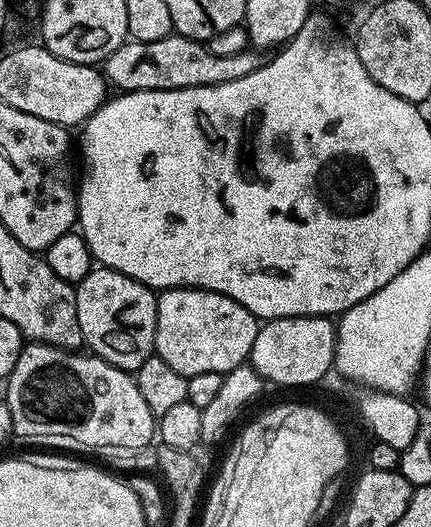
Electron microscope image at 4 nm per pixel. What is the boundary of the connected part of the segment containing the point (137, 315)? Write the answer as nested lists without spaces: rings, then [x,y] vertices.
[[[99,266],[98,268],[91,269],[91,271],[85,276],[85,280],[78,282],[75,286],[75,295],[77,296],[77,324],[81,324],[83,340],[89,347],[90,353],[96,354],[99,358],[104,358],[109,364],[113,364],[117,368],[121,368],[128,372],[139,370],[141,364],[145,364],[145,360],[152,358],[155,354],[155,333],[157,332],[157,294],[150,286],[141,284],[137,280],[133,280],[121,272],[110,270],[108,266]]]

